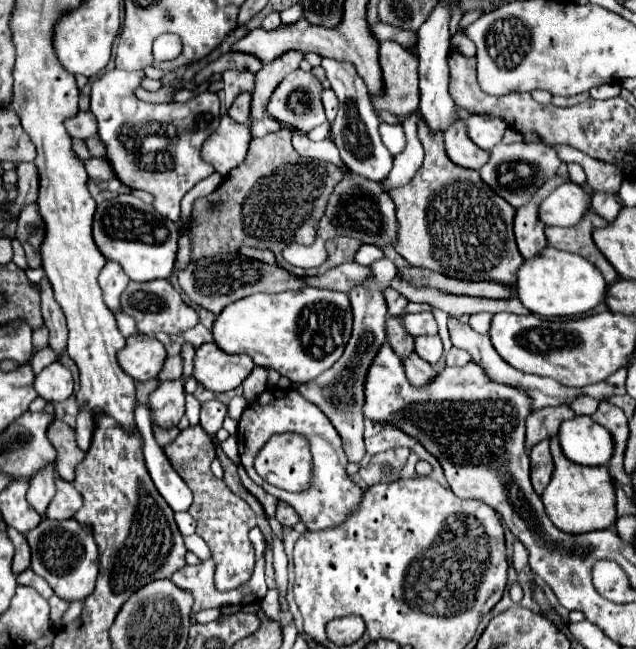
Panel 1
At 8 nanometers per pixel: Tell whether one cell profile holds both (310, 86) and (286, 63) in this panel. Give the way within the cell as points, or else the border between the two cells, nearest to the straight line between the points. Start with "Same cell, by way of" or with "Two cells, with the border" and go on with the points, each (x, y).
Two cells, with the border (267, 116), (267, 106), (276, 87), (284, 80), (286, 75), (297, 71), (299, 68)

